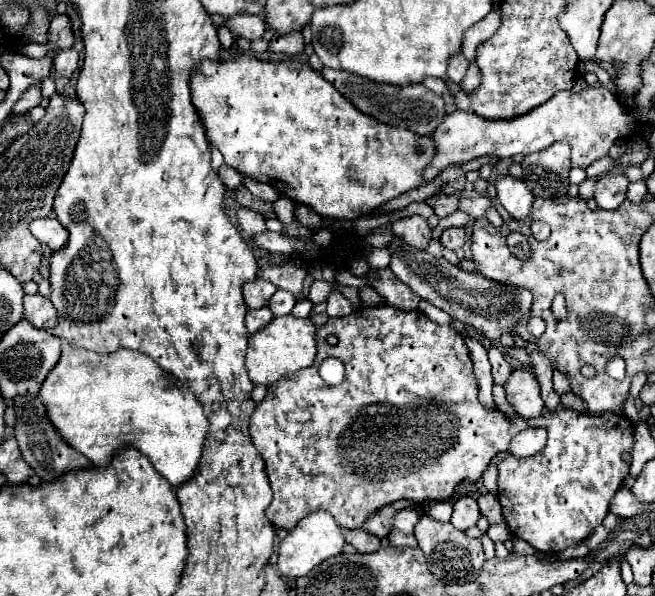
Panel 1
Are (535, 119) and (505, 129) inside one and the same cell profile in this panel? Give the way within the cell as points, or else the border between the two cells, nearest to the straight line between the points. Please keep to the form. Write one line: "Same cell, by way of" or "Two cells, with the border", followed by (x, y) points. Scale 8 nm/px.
Same cell, by way of (520, 127)

